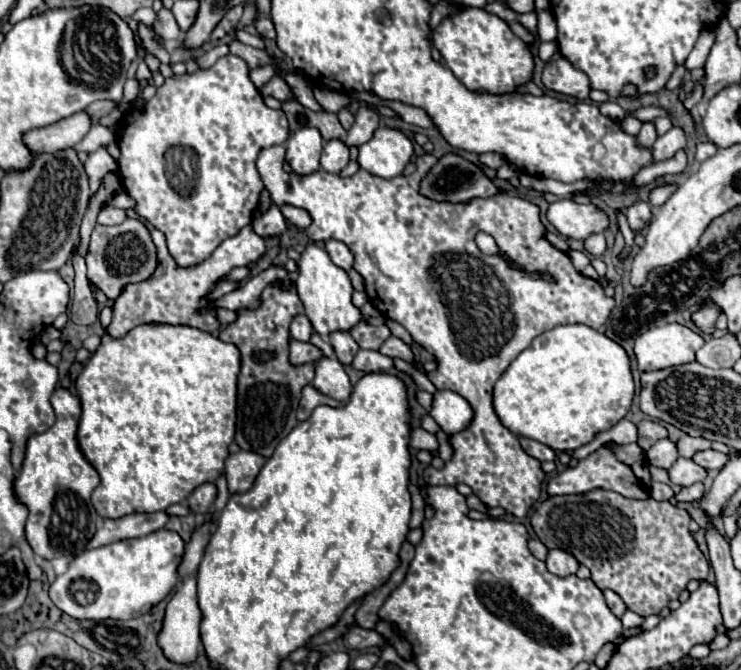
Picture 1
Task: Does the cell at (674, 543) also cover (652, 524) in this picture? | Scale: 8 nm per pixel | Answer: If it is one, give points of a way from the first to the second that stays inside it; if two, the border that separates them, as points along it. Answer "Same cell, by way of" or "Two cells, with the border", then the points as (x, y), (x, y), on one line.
Same cell, by way of (666, 529)

